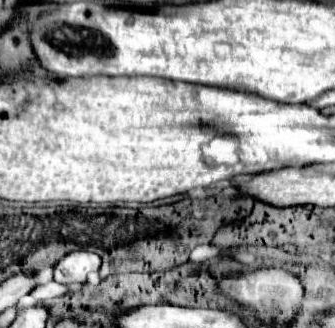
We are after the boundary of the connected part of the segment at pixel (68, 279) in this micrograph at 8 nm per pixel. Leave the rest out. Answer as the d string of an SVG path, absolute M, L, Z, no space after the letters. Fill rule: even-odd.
M74 250L64 254L54 266L54 280L62 284L86 282L88 272L100 268L100 256L88 250Z

